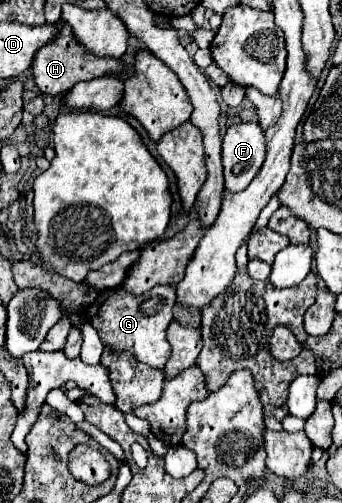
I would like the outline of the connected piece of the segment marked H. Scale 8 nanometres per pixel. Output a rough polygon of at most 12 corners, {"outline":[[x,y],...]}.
{"outline":[[68,24],[62,36],[38,50],[32,72],[50,96],[124,64],[92,56]]}

